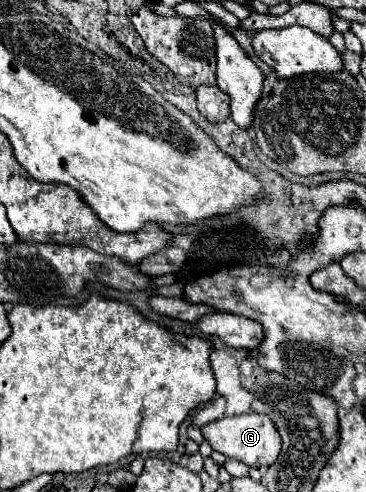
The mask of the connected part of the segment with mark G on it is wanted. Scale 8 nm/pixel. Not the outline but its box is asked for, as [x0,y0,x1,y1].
[193,397,281,467]

